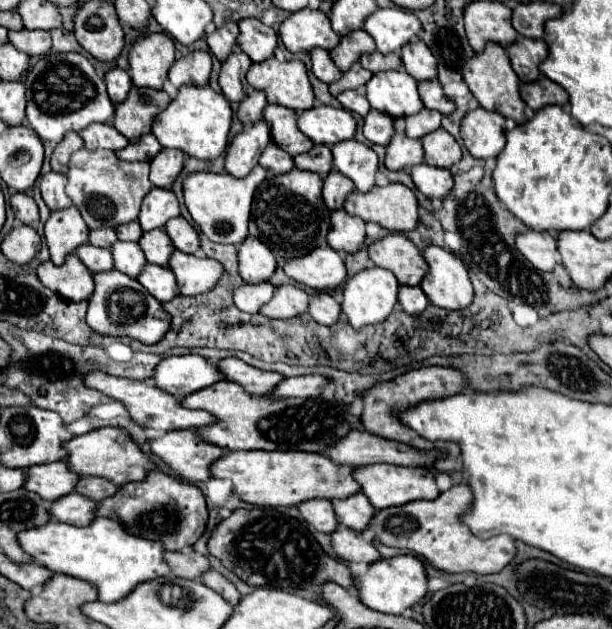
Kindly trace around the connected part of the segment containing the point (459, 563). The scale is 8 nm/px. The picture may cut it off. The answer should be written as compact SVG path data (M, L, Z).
M456 484L434 500L416 500L404 506L376 510L366 530L374 534L374 538L382 544L392 548L406 548L412 554L426 558L434 568L442 572L500 572L516 554L514 540L508 536L496 536L490 540L476 538L468 526L458 520L460 512L468 510L468 504L472 504L472 492L466 484Z

